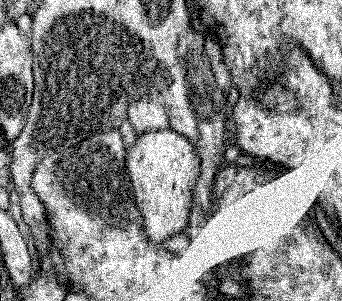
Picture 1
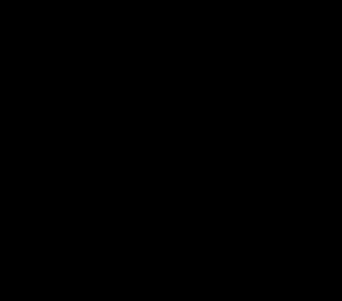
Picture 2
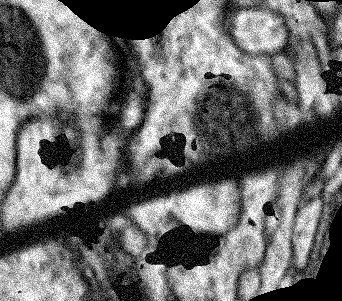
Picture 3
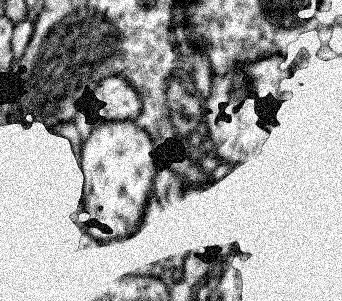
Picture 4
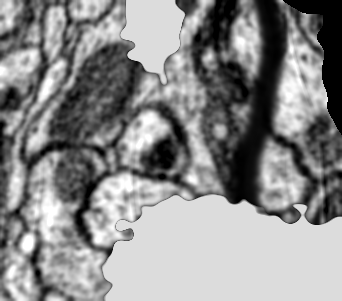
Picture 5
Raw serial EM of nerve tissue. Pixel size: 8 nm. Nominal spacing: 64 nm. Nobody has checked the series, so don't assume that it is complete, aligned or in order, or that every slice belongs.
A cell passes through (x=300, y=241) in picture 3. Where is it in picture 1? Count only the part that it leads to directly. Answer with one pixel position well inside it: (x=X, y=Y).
(x=12, y=248)

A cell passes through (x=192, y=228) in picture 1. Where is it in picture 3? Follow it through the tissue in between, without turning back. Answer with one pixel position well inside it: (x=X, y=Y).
(x=130, y=235)

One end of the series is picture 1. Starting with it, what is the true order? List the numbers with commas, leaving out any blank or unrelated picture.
1, 4, 5, 3

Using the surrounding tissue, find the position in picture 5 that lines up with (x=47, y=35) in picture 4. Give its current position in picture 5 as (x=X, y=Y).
(x=77, y=67)

